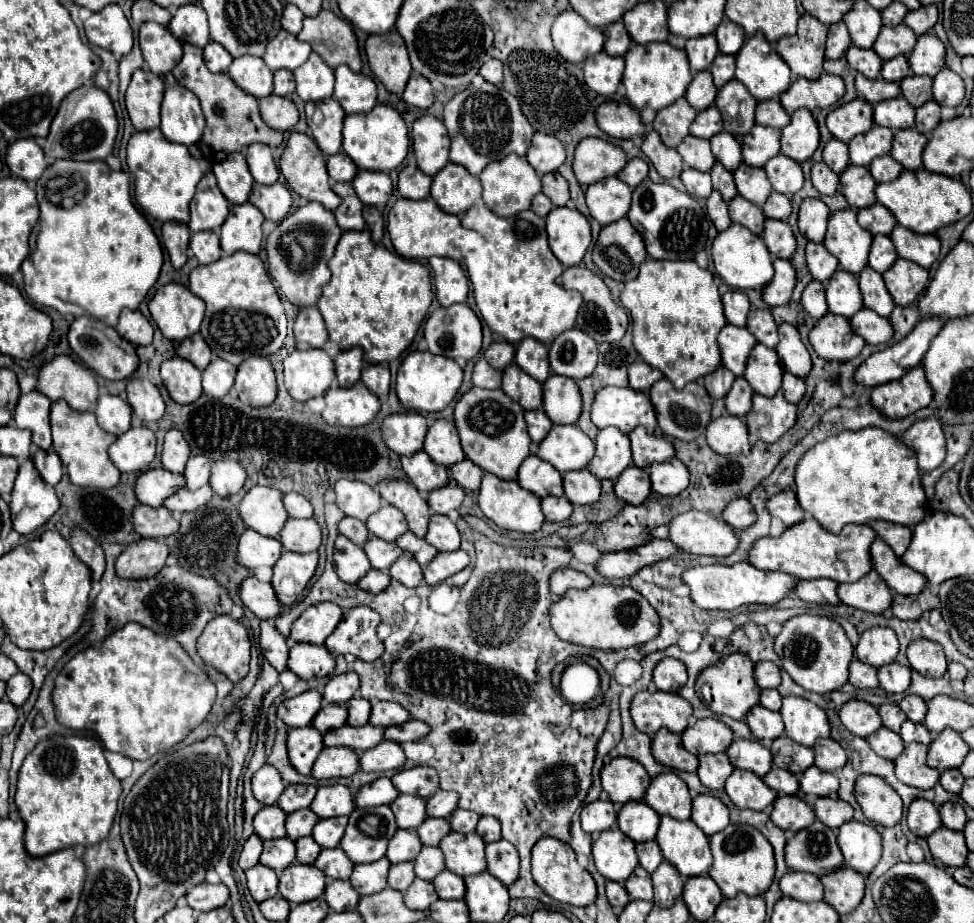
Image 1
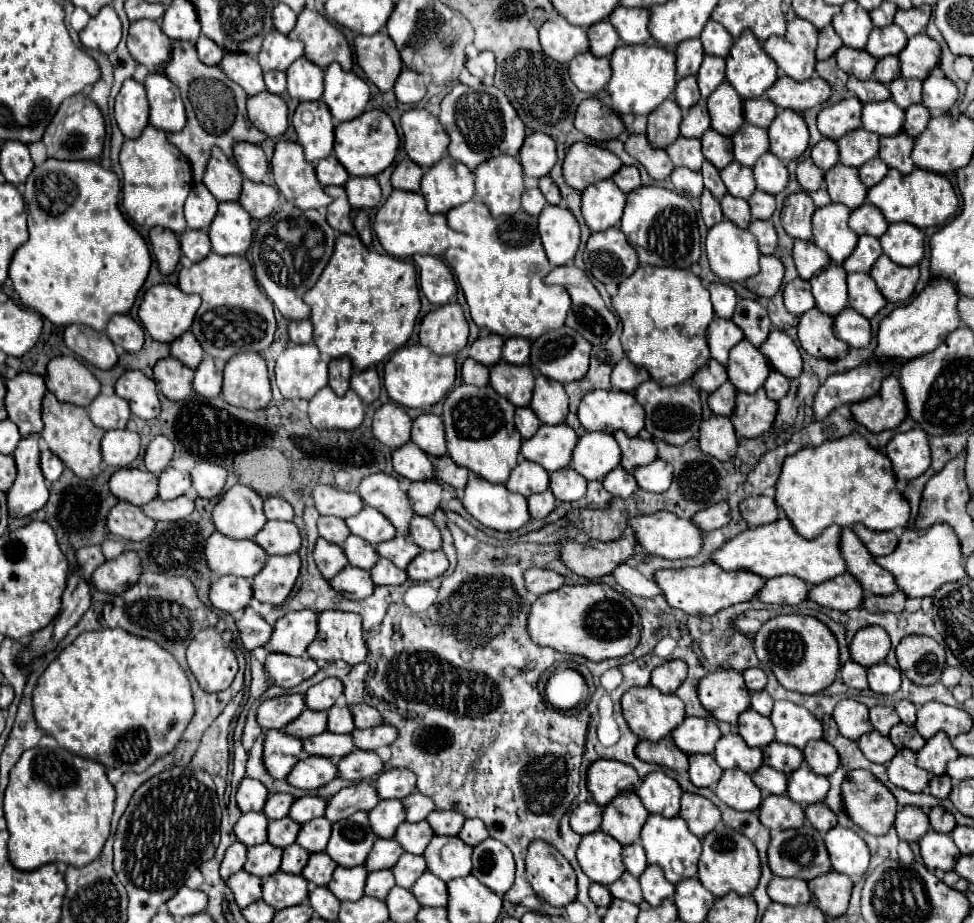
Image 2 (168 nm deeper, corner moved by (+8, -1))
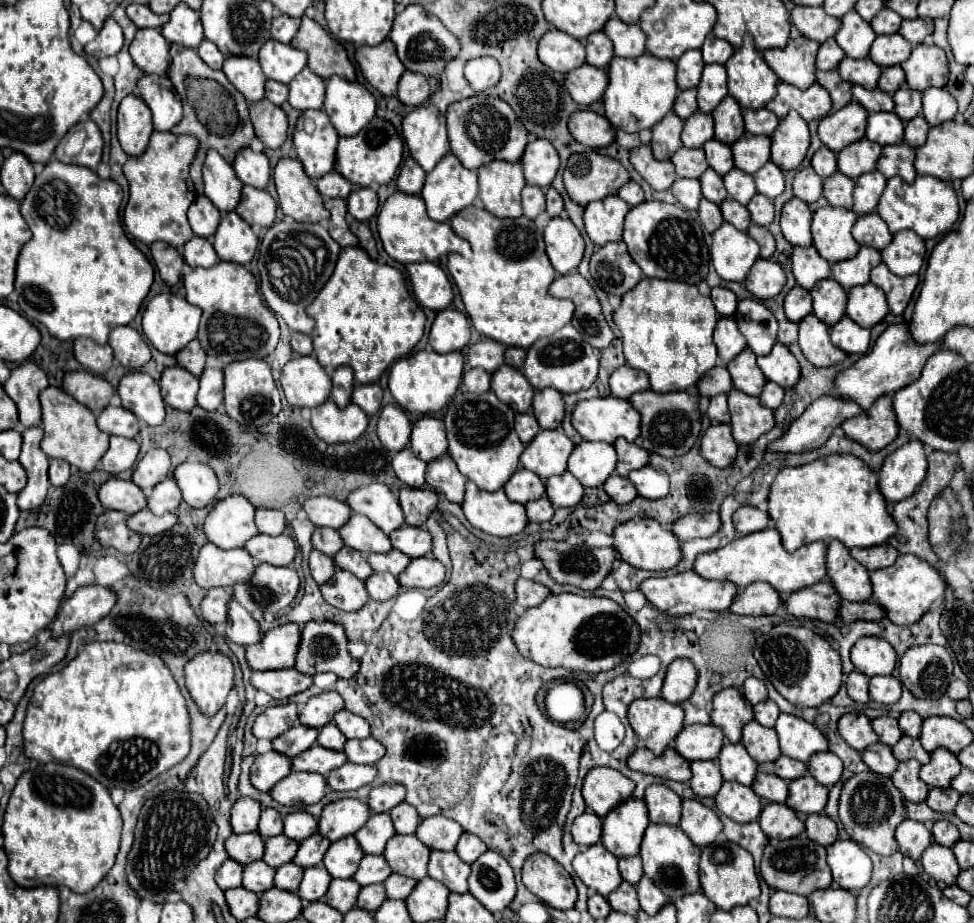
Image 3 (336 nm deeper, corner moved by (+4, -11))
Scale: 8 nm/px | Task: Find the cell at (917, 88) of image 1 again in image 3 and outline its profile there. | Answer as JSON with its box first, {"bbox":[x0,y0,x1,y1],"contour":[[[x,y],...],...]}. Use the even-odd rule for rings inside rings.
{"bbox":[894,88,922,120],"contour":[[[900,88],[894,94],[894,104],[894,112],[902,120],[912,120],[922,114],[922,92],[916,92],[912,88]]]}

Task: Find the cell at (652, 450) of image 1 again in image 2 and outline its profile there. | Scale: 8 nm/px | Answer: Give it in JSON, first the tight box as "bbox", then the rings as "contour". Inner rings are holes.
{"bbox":[614,430,658,472],"contour":[[[620,430],[614,432],[614,438],[616,438],[618,446],[622,448],[620,466],[624,470],[628,470],[628,472],[632,472],[636,466],[650,464],[650,462],[654,462],[658,458],[658,450],[656,450],[656,444],[652,440],[644,440],[640,436],[630,438]]]}

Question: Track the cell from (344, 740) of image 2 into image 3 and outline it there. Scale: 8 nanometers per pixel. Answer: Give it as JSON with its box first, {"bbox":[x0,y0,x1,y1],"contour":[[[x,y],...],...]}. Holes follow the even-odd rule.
{"bbox":[292,744,346,776],"contour":[[[314,744],[306,752],[292,758],[292,770],[294,772],[316,772],[316,774],[328,776],[330,770],[342,766],[344,762],[346,762],[344,752],[334,752],[334,750]]]}

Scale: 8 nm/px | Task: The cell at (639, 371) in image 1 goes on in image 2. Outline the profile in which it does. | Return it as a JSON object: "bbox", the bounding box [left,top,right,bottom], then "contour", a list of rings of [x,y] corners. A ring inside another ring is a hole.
{"bbox":[612,358,650,392],"contour":[[[622,358],[614,370],[612,370],[612,386],[616,390],[624,390],[624,392],[632,392],[636,390],[642,382],[650,380],[650,374],[644,368],[634,366],[628,358]]]}

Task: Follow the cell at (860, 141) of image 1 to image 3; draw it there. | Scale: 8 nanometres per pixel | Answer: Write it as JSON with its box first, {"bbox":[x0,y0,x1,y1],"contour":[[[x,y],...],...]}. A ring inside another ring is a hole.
{"bbox":[838,138,882,180],"contour":[[[862,138],[858,142],[852,142],[838,154],[838,170],[844,176],[850,176],[856,180],[864,172],[872,172],[876,168],[876,160],[880,156],[882,146],[876,142],[870,142],[868,138]]]}

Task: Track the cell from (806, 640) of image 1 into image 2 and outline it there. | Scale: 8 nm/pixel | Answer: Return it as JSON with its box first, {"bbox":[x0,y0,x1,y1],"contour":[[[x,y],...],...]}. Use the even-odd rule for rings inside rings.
{"bbox":[754,614,840,694],"contour":[[[790,614],[790,616],[776,616],[768,620],[754,636],[756,656],[764,668],[768,668],[778,682],[800,694],[818,694],[828,688],[836,672],[840,668],[840,650],[838,640],[830,632],[826,624],[822,624],[814,616]]]}

